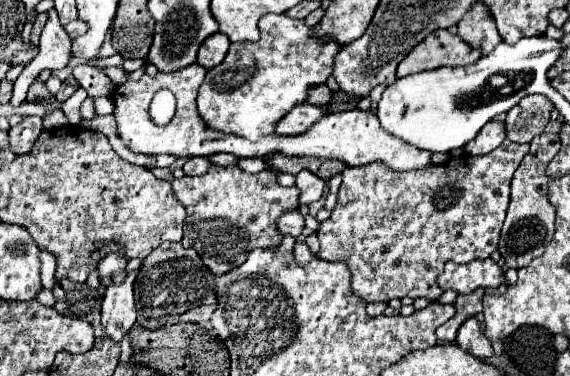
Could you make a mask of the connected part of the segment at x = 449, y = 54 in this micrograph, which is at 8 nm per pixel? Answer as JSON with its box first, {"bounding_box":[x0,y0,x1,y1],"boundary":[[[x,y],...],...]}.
{"bounding_box":[396,29,482,77],"boundary":[[[436,29],[400,61],[396,75],[406,77],[412,73],[430,71],[444,65],[464,67],[478,61],[482,57],[480,53],[482,53],[480,49],[470,47],[458,35],[452,35],[446,29]]]}

